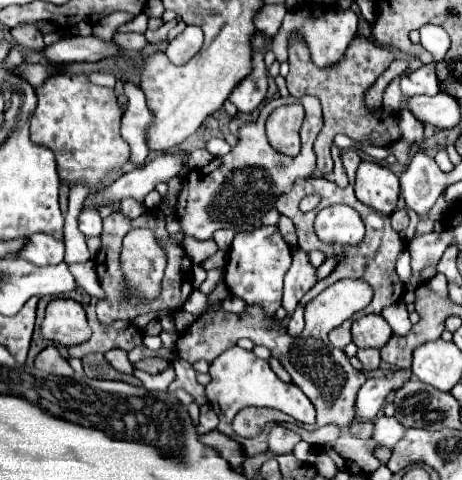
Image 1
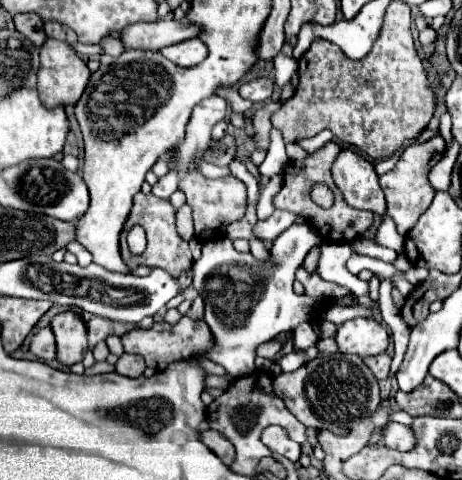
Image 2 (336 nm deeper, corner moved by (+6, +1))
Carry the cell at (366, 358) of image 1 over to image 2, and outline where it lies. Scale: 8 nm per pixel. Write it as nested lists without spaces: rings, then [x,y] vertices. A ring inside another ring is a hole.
[[[378,354],[378,356],[372,356],[372,358],[364,358],[364,364],[372,370],[372,374],[378,380],[384,380],[388,376],[390,362],[392,362],[392,358],[388,354]]]

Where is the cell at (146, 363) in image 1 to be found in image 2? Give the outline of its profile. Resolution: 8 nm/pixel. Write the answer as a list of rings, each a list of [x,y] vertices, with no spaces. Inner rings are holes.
[[[122,354],[116,362],[116,374],[128,376],[128,378],[138,378],[144,374],[144,370],[146,370],[144,358],[136,354]]]

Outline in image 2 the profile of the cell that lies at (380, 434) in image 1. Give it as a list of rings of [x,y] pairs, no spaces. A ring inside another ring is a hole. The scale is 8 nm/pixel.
[[[388,422],[386,430],[384,430],[384,442],[388,448],[410,452],[416,446],[416,436],[414,436],[412,428],[398,424],[398,422]]]

